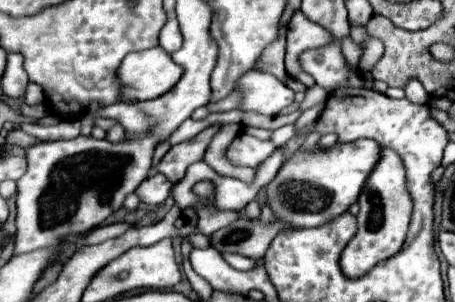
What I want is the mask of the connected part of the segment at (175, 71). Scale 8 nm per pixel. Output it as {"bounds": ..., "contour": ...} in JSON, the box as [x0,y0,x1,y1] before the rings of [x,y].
{"bounds":[118,47,184,101],"contour":[[[162,47],[144,49],[124,57],[118,77],[126,99],[148,101],[170,91],[182,77],[184,69],[172,61]]]}

